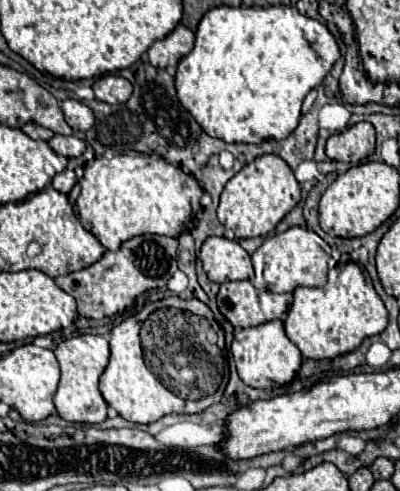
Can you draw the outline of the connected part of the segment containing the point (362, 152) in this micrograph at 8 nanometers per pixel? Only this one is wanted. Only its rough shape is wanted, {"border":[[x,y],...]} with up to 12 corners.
{"border":[[358,122],[328,138],[326,156],[360,164],[374,152],[374,126]]}

